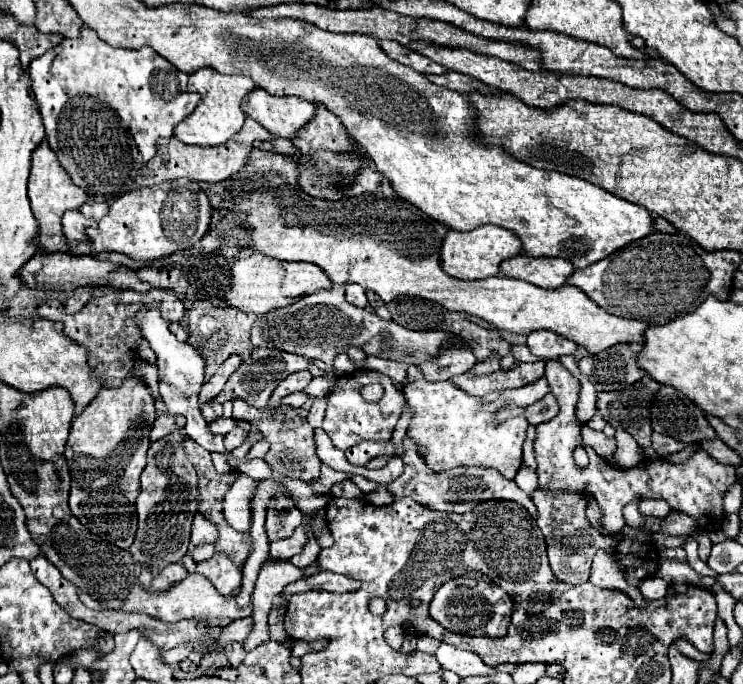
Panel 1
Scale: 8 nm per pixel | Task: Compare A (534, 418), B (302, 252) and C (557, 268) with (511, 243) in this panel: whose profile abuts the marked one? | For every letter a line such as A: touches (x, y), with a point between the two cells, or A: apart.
A: apart
B: touches (452, 275)
C: touches (506, 259)

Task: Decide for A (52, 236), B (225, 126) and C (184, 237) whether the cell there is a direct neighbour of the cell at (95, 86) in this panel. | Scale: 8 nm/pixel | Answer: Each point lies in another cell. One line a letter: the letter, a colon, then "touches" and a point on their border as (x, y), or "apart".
A: touches (65, 169)
B: touches (195, 106)
C: touches (121, 194)

